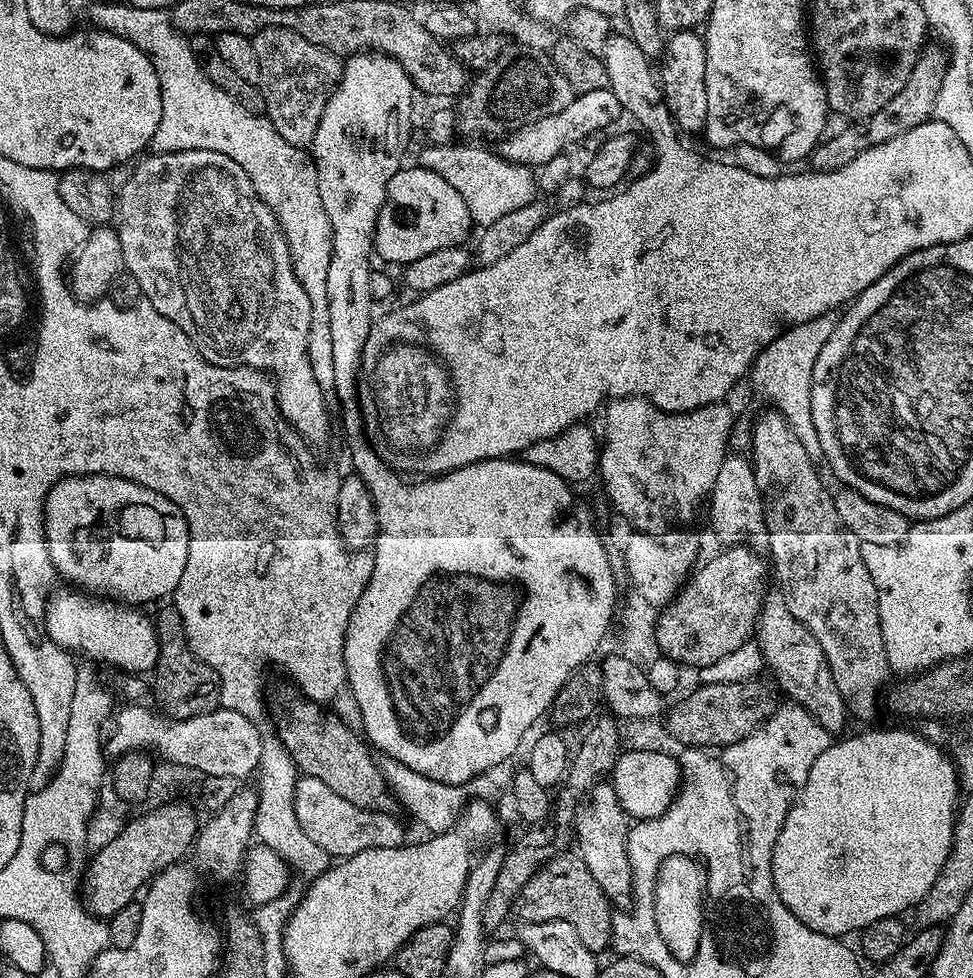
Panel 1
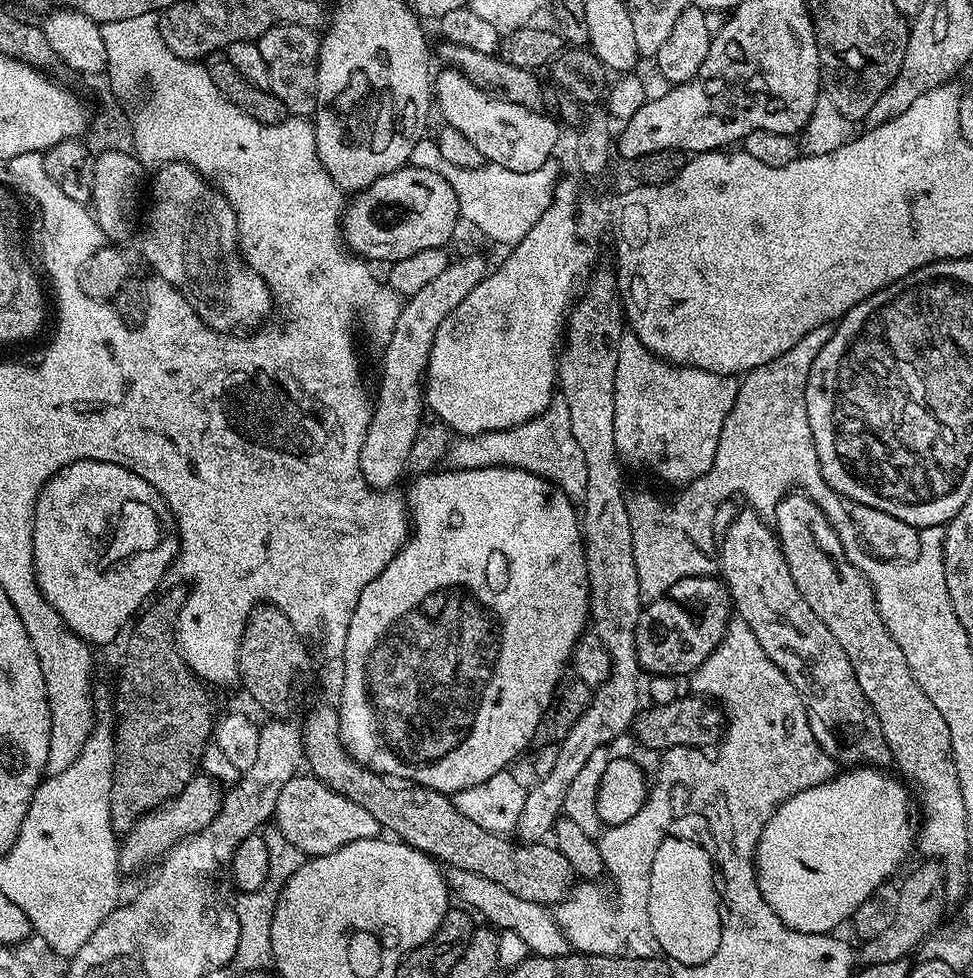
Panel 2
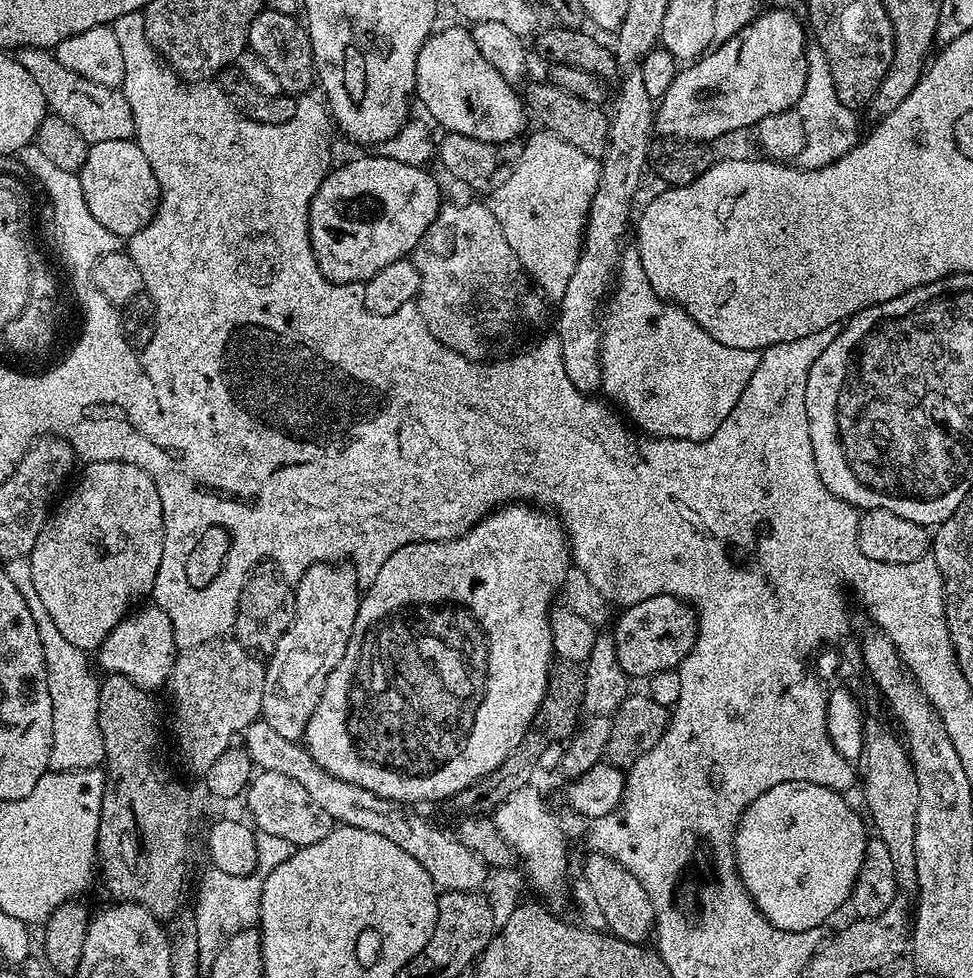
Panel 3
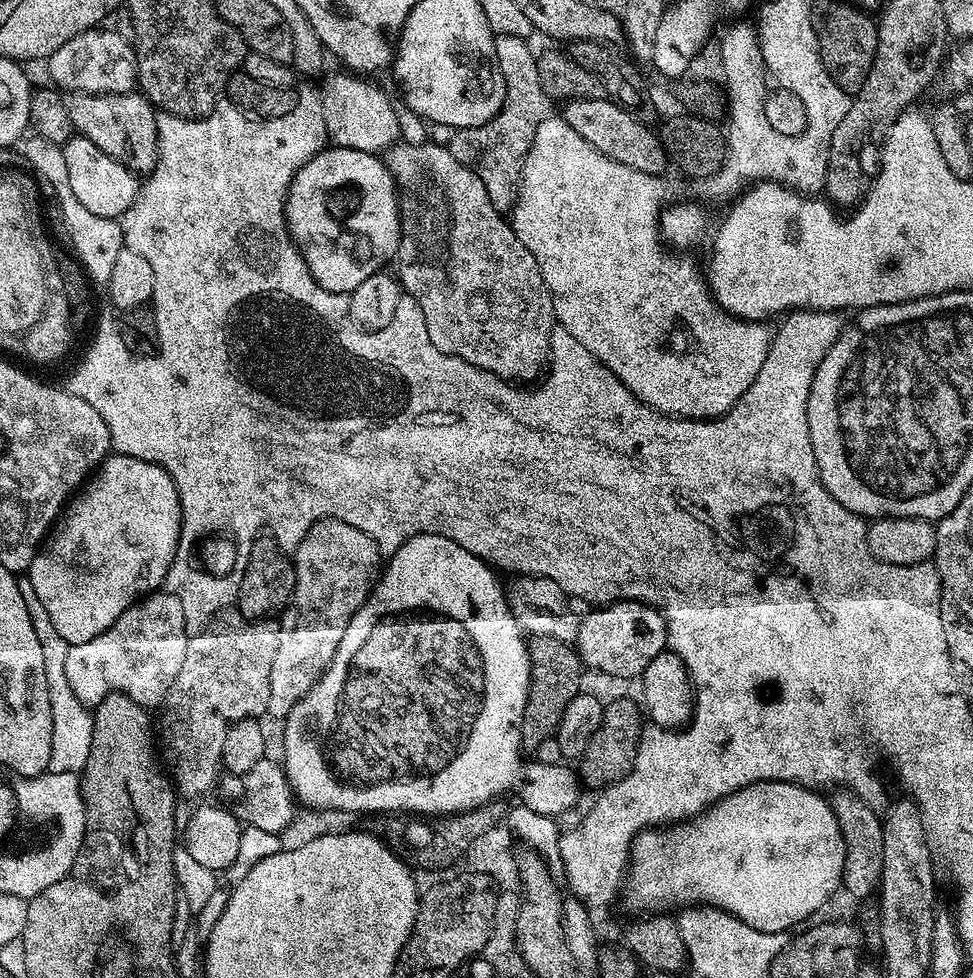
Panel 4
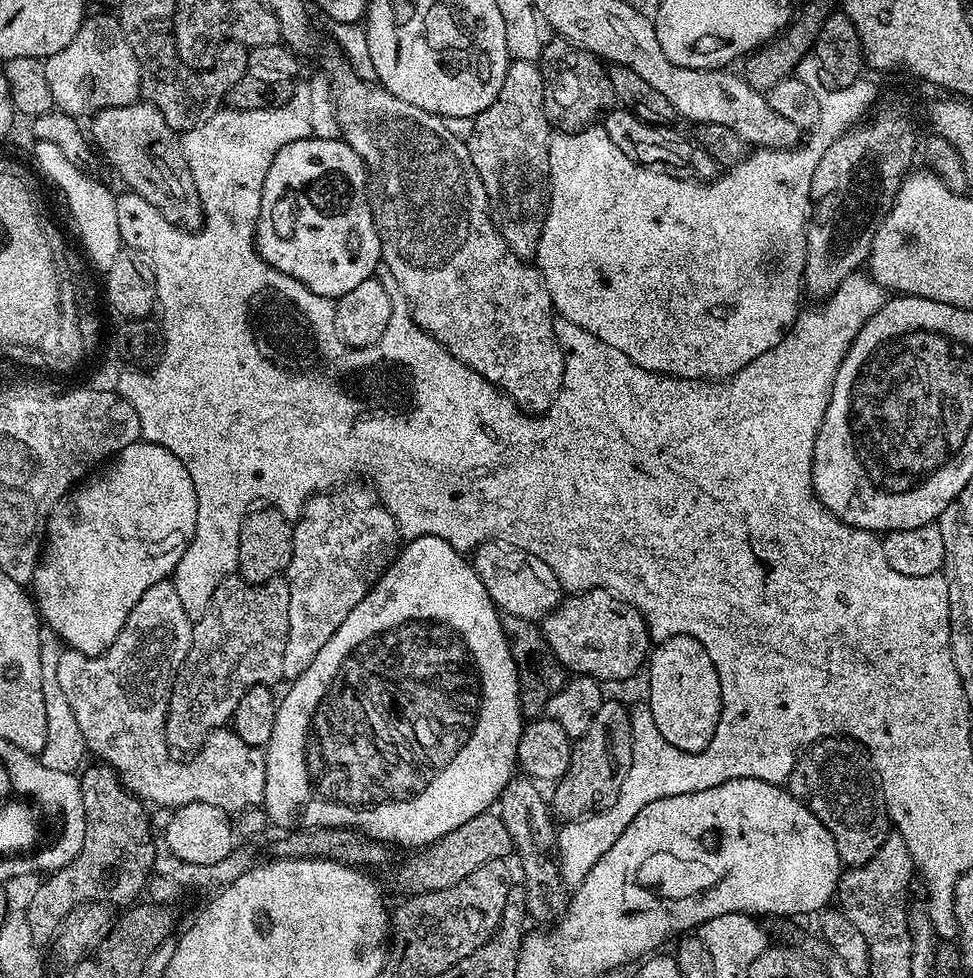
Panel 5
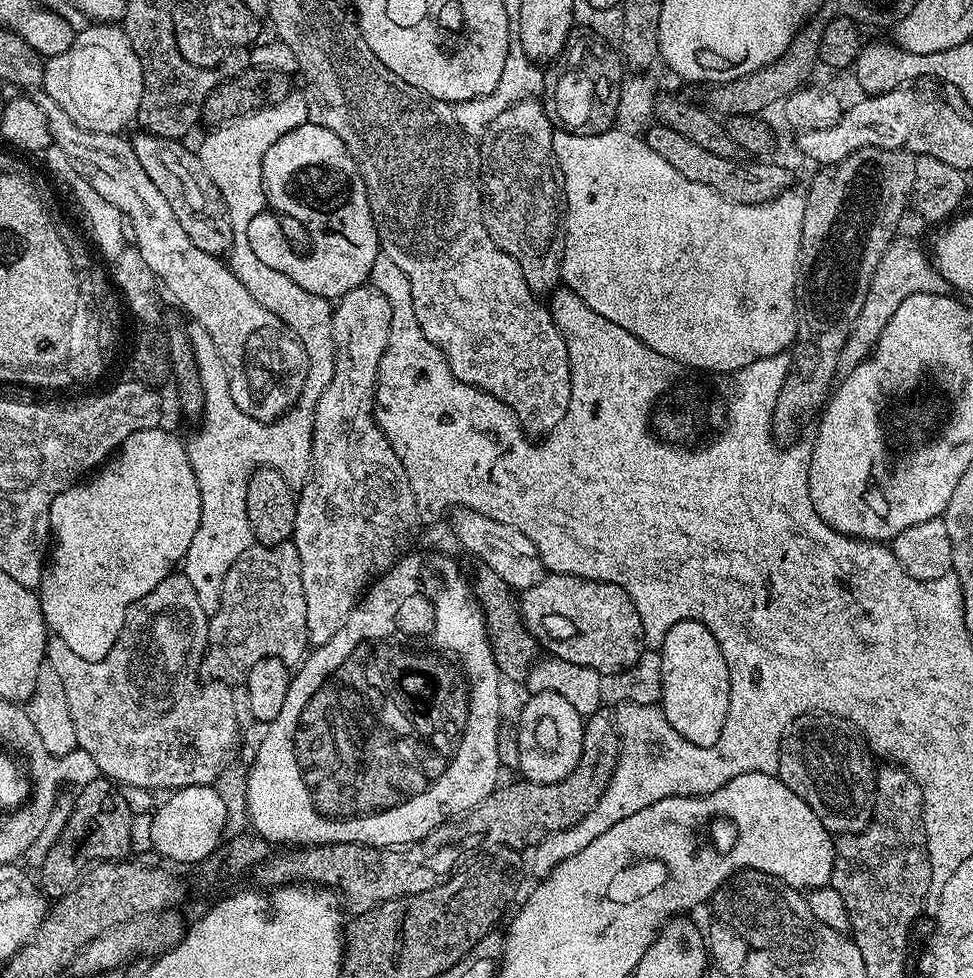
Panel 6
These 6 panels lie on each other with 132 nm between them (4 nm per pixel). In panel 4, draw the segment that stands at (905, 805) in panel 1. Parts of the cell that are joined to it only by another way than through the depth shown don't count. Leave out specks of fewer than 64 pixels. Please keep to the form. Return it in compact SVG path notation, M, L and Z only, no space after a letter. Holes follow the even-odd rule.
M762 780L759 784L748 784L745 788L738 789L734 794L724 796L701 812L699 816L673 823L671 826L660 826L655 830L646 830L632 842L631 851L634 855L630 860L630 867L626 876L630 883L627 885L626 893L642 914L652 914L657 911L661 904L671 904L672 900L685 900L690 906L709 906L721 908L723 912L729 912L731 916L737 916L746 926L754 926L754 930L763 932L787 933L788 928L800 924L803 920L811 921L816 911L835 894L836 888L841 887L844 879L844 863L846 862L846 846L838 818L834 814L831 803L820 797L819 791L803 788L801 784L787 784L781 780Z

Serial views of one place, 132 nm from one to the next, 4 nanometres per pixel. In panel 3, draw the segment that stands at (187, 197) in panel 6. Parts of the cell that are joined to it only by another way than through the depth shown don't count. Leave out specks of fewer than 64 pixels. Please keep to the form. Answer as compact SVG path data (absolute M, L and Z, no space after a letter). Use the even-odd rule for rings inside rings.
M22 48L15 53L14 58L22 70L26 70L26 74L38 82L38 90L42 90L48 112L70 122L70 126L74 126L74 130L78 130L78 134L82 134L89 144L135 137L134 114L123 91L95 84L82 78L82 74L74 74L74 70L66 70L66 66L62 66L62 62L58 62L56 55L47 48Z

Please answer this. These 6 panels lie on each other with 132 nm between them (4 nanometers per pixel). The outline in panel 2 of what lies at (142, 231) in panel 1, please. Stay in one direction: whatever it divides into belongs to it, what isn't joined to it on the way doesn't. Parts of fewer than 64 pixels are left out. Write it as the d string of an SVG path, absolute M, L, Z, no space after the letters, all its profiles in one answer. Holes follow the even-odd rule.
M162 164L155 172L156 177L153 180L151 177L150 180L152 209L148 212L144 233L140 236L140 252L144 255L145 262L152 267L149 269L183 294L202 323L216 332L232 334L237 330L259 329L267 321L264 319L274 312L272 292L264 279L253 268L248 267L244 257L240 255L238 222L230 202L215 184L205 180L188 164Z

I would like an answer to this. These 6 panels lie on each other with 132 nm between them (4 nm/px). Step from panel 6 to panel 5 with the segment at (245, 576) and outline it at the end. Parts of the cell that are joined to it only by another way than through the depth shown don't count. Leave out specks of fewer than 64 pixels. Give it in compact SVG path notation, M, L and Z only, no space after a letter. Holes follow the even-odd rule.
M233 574L227 576L218 586L218 590L214 590L210 606L206 610L206 614L202 614L192 625L192 645L188 651L188 659L184 661L180 668L180 673L176 676L176 681L172 684L172 697L168 700L168 713L166 714L166 726L164 733L168 736L168 746L173 753L176 754L195 754L208 743L209 736L213 732L221 731L231 721L234 710L238 710L238 702L242 698L242 694L246 694L246 690L250 690L259 684L276 686L279 680L285 679L282 670L282 654L286 650L286 642L288 641L288 607L290 606L290 590L288 589L288 581L284 578L268 580L264 584L251 584L246 582L240 575Z

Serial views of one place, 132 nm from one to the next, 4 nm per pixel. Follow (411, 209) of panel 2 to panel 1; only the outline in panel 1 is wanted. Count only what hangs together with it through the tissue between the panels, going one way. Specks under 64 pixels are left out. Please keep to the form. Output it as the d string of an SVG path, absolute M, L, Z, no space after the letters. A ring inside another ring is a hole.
M404 166L388 183L388 200L382 206L376 223L374 252L379 259L381 256L397 266L403 266L434 250L464 244L472 231L474 225L470 210L466 210L462 194L458 194L458 190L454 190L446 178L434 174L434 170Z

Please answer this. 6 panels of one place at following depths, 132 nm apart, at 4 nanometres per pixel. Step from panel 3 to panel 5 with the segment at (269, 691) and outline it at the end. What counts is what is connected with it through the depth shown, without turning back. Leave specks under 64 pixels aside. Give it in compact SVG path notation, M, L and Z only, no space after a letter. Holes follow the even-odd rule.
M317 494L311 496L305 504L302 515L295 521L292 530L292 557L286 573L290 590L288 607L288 641L282 654L282 670L285 677L295 678L314 662L318 650L334 638L334 630L346 622L346 614L366 598L369 588L377 584L388 565L396 559L401 547L402 537L396 519L383 506L363 508L356 504L351 508L343 504L336 494Z

